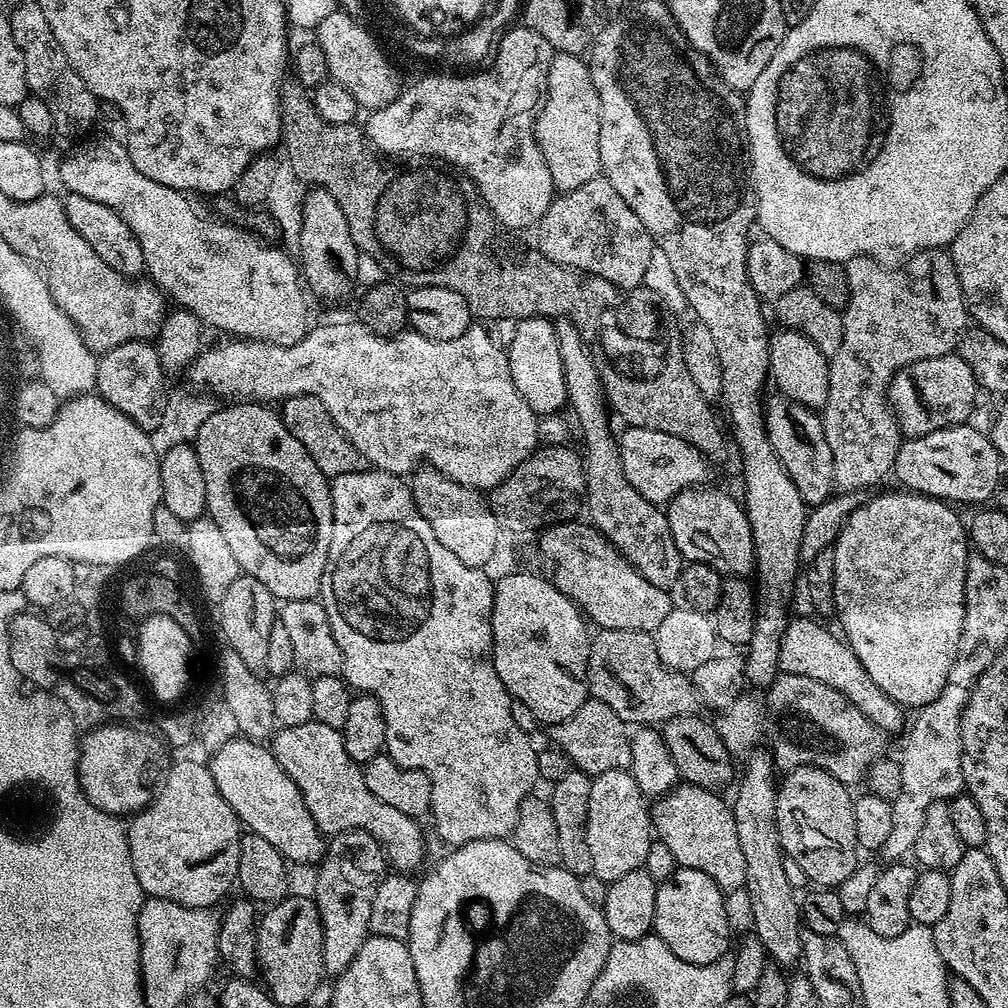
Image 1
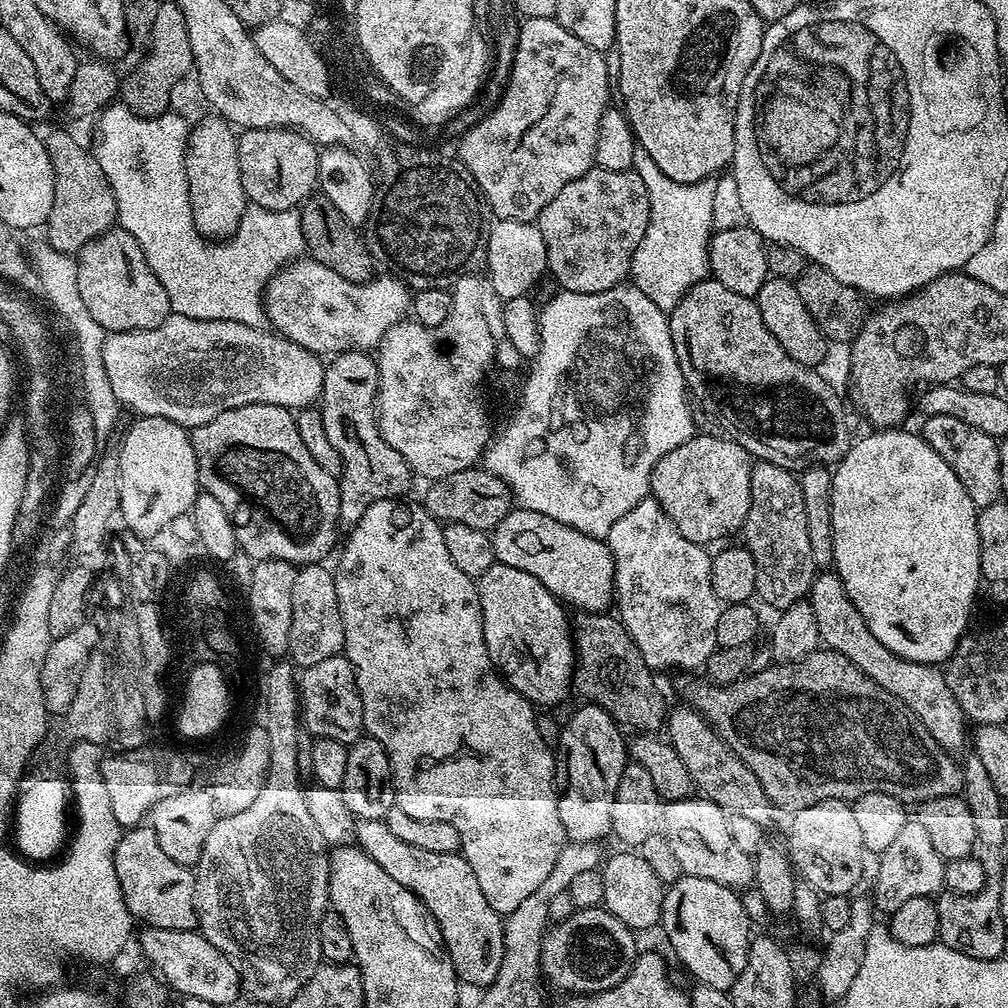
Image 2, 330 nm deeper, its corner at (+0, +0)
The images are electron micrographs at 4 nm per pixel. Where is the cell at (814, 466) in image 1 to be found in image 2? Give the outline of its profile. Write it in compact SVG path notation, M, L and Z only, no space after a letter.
M705 278L689 289L671 311L668 329L687 391L693 397L705 392L716 403L714 412L727 435L741 444L749 456L789 470L803 470L835 466L848 453L848 420L839 394L819 376L819 371L802 367L778 346L778 338L766 330L753 297L734 294L730 286Z

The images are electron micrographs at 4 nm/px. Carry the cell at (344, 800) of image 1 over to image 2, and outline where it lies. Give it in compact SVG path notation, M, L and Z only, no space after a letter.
M356 820L355 841L367 856L386 870L386 874L390 874L390 878L394 878L394 882L419 898L440 928L441 941L448 950L457 977L465 985L473 984L476 990L492 984L504 958L504 921L486 894L482 894L482 886L478 886L478 878L464 855L418 850L418 846L410 846L390 834L383 820Z

